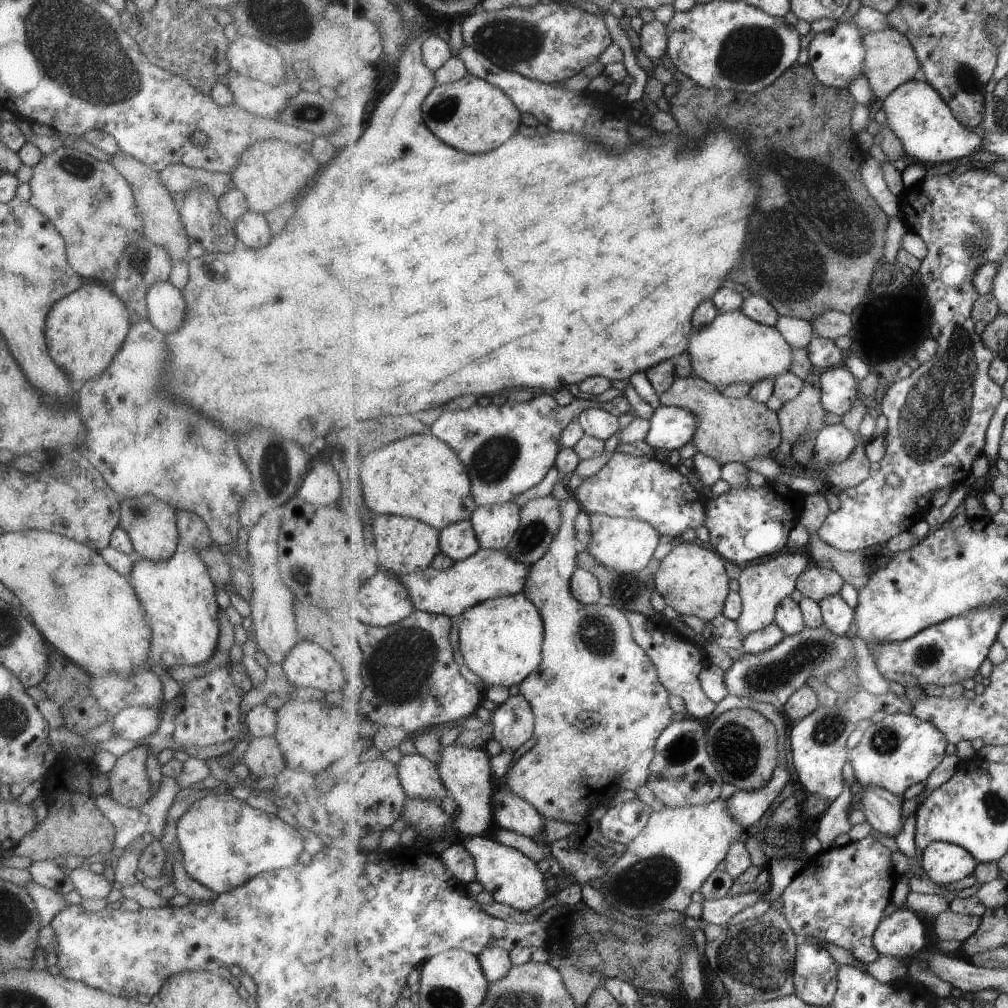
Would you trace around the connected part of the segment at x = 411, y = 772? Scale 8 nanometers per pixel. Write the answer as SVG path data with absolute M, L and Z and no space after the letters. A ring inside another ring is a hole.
M420 753L403 755L396 765L404 790L411 798L441 803L446 797L451 796L442 782L438 764L429 758Z

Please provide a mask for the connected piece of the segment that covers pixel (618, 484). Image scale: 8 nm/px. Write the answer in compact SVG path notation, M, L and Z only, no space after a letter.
M617 452L600 472L589 478L582 478L581 485L573 492L572 496L588 515L639 518L639 520L653 524L661 532L661 535L676 539L680 539L681 534L687 528L695 530L707 522L707 493L697 490L687 476L683 476L677 468L667 466L665 462L659 462L655 456L647 458L647 456L631 456L631 454Z

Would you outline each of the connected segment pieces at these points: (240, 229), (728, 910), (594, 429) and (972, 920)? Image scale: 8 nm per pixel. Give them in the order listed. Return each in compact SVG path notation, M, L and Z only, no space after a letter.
M247 210L243 216L235 220L233 230L239 245L244 245L246 248L259 249L265 246L272 236L264 216L251 210Z
M751 890L751 892L745 892L745 894L735 896L735 898L723 898L720 900L701 898L703 904L702 918L710 924L725 926L735 914L739 914L741 910L757 904L761 896L757 890Z
M598 404L587 408L578 418L584 435L594 438L609 440L620 430L618 415L613 415L605 408L600 408Z
M950 910L932 920L934 932L941 940L967 941L981 926L983 916L961 915Z

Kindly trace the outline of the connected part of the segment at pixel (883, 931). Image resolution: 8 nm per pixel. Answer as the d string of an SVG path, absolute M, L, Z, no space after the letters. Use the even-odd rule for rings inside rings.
M899 908L879 924L874 944L880 954L917 958L927 949L927 920L908 908Z

